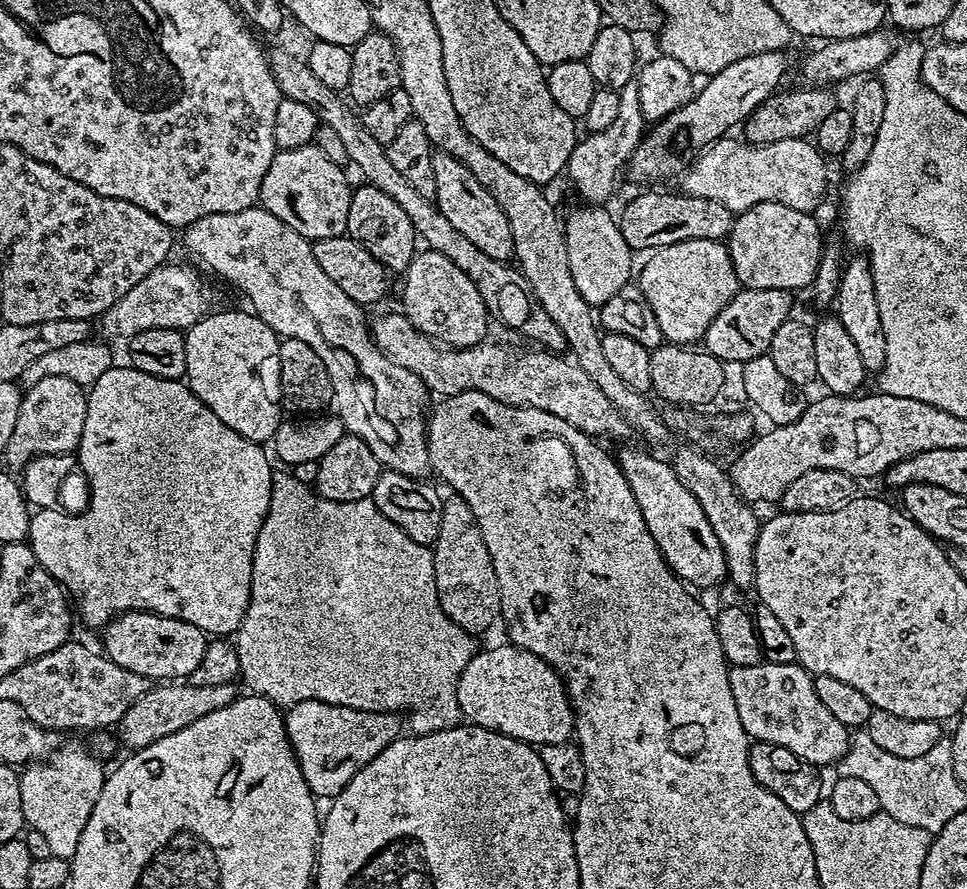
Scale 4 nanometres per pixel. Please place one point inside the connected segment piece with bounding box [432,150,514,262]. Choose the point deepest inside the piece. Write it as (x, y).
(467, 204)

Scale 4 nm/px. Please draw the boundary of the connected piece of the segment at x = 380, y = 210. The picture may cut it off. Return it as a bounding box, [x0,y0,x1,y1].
[347,182,418,274]

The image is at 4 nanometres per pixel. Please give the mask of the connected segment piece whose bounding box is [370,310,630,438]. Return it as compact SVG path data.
M403 311L388 312L370 324L372 340L382 350L382 354L398 366L406 366L406 370L414 370L428 387L429 393L437 397L447 398L457 396L463 392L481 392L503 404L518 406L519 408L533 408L546 410L546 414L554 414L554 418L562 418L562 422L570 422L579 432L587 436L601 438L600 436L624 436L630 432L630 425L621 412L594 386L594 381L582 366L578 366L571 359L547 350L534 350L536 352L519 352L516 348L503 348L500 344L475 344L469 348L447 348L436 340L431 340L422 334L404 317Z

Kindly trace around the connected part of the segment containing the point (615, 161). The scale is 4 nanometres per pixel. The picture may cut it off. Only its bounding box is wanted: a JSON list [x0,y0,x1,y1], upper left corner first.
[566,82,646,206]

